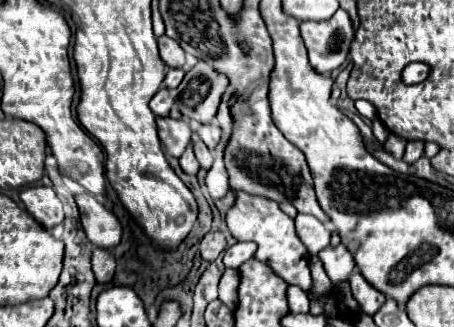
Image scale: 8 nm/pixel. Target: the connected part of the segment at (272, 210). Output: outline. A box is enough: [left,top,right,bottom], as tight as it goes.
[227,189,311,289]

